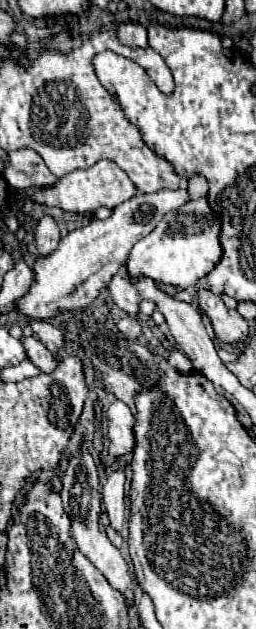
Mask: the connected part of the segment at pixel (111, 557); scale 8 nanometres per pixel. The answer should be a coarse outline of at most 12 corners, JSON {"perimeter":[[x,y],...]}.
{"perimeter":[[85,444],[61,476],[79,550],[127,602],[133,580],[101,524],[100,480]]}

